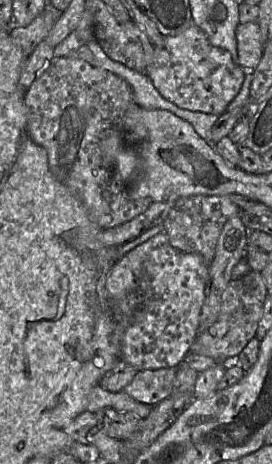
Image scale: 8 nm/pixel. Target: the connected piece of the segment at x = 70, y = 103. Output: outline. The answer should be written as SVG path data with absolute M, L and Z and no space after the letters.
M53 57L48 68L25 93L28 136L46 150L53 176L79 198L90 220L100 229L121 225L143 213L152 204L149 198L133 199L126 186L117 182L112 171L103 163L100 146L103 133L112 128L120 130L122 118L132 104L131 87L123 78L84 60L68 57Z

